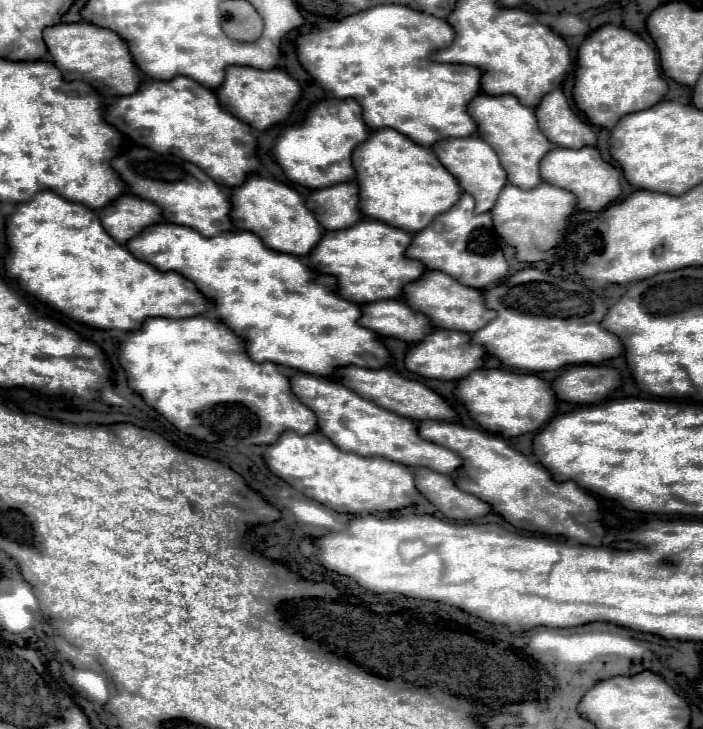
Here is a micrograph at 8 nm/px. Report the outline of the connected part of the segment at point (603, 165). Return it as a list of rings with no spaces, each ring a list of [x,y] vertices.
[[[555,147],[551,149],[539,163],[541,179],[567,189],[575,195],[575,207],[579,211],[603,211],[615,197],[621,195],[621,183],[619,183],[619,171],[601,159],[599,151],[595,147],[581,147],[581,149],[565,149]]]

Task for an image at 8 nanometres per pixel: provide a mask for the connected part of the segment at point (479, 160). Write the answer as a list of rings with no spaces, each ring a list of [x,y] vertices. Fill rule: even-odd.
[[[477,135],[461,137],[461,139],[441,139],[439,143],[431,145],[431,151],[437,155],[441,165],[457,179],[459,187],[473,195],[475,199],[475,213],[485,213],[495,205],[495,199],[499,197],[499,191],[507,183],[507,173],[499,165],[499,159],[489,143],[485,143]]]

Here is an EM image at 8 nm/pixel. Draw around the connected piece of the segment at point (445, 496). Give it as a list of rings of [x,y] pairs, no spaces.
[[[415,467],[413,475],[417,491],[451,521],[475,521],[491,511],[491,507],[481,499],[459,491],[449,475],[431,471],[427,467]]]

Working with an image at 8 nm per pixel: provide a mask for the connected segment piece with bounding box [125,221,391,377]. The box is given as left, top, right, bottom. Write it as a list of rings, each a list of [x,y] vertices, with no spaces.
[[[163,221],[145,227],[125,247],[159,271],[179,271],[191,279],[199,293],[213,303],[221,323],[247,341],[247,353],[253,353],[255,361],[271,361],[321,377],[333,375],[337,367],[345,365],[379,369],[391,361],[377,335],[357,323],[359,305],[335,295],[335,279],[315,275],[295,255],[271,251],[251,231],[203,237],[191,227]]]

